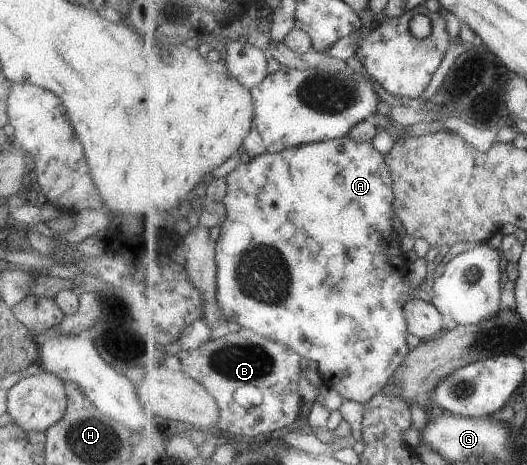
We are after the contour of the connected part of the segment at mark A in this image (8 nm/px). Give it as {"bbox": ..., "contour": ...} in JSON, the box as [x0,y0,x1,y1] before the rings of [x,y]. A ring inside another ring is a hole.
{"bbox":[218,136,416,403],"contour":[[[346,136],[331,140],[324,140],[321,142],[314,142],[304,145],[299,145],[298,147],[288,148],[284,151],[276,153],[265,153],[258,157],[251,159],[247,163],[240,163],[233,172],[228,176],[230,193],[226,196],[225,204],[228,206],[228,221],[224,223],[221,228],[221,233],[218,245],[218,261],[219,261],[219,282],[218,282],[218,303],[220,303],[220,309],[222,309],[222,319],[224,321],[236,321],[242,328],[254,329],[256,333],[264,335],[264,337],[273,338],[274,341],[284,342],[288,344],[291,348],[297,350],[298,353],[304,357],[304,359],[310,359],[310,361],[317,361],[319,363],[319,371],[324,375],[326,385],[337,390],[344,398],[350,398],[354,401],[359,401],[360,403],[368,403],[372,401],[374,396],[382,393],[389,385],[390,381],[393,380],[394,375],[398,369],[406,363],[406,359],[410,355],[410,347],[408,347],[408,334],[409,334],[409,322],[406,317],[406,304],[412,297],[412,293],[416,291],[412,285],[408,284],[408,266],[411,255],[408,255],[402,249],[402,238],[394,229],[394,223],[396,223],[397,213],[394,209],[394,203],[396,199],[395,192],[395,181],[393,169],[390,167],[389,161],[386,159],[385,155],[382,155],[376,147],[374,147],[373,142],[361,142],[355,140],[353,137]]]}

